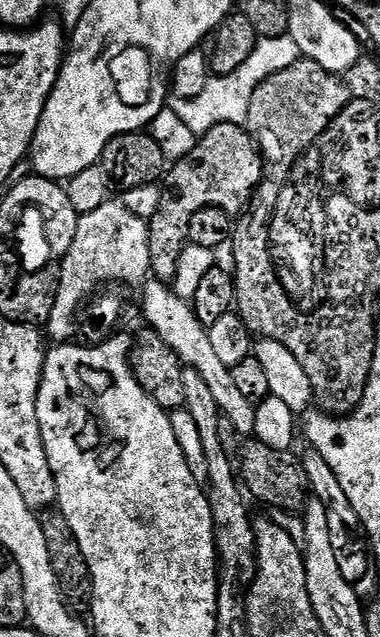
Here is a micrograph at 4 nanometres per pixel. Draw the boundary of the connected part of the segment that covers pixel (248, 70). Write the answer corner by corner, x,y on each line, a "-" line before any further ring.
287,33
270,39
258,38
251,57
239,66
239,69
226,75
210,77
206,81
206,88
194,99
174,98
171,103
171,110
179,113
179,117
183,117
187,127
198,137
207,134
211,129
215,129
215,125
223,125
224,123
245,125
248,121
251,99
259,85
262,85
273,74
295,64
299,58
302,58
299,45
295,45
295,41

